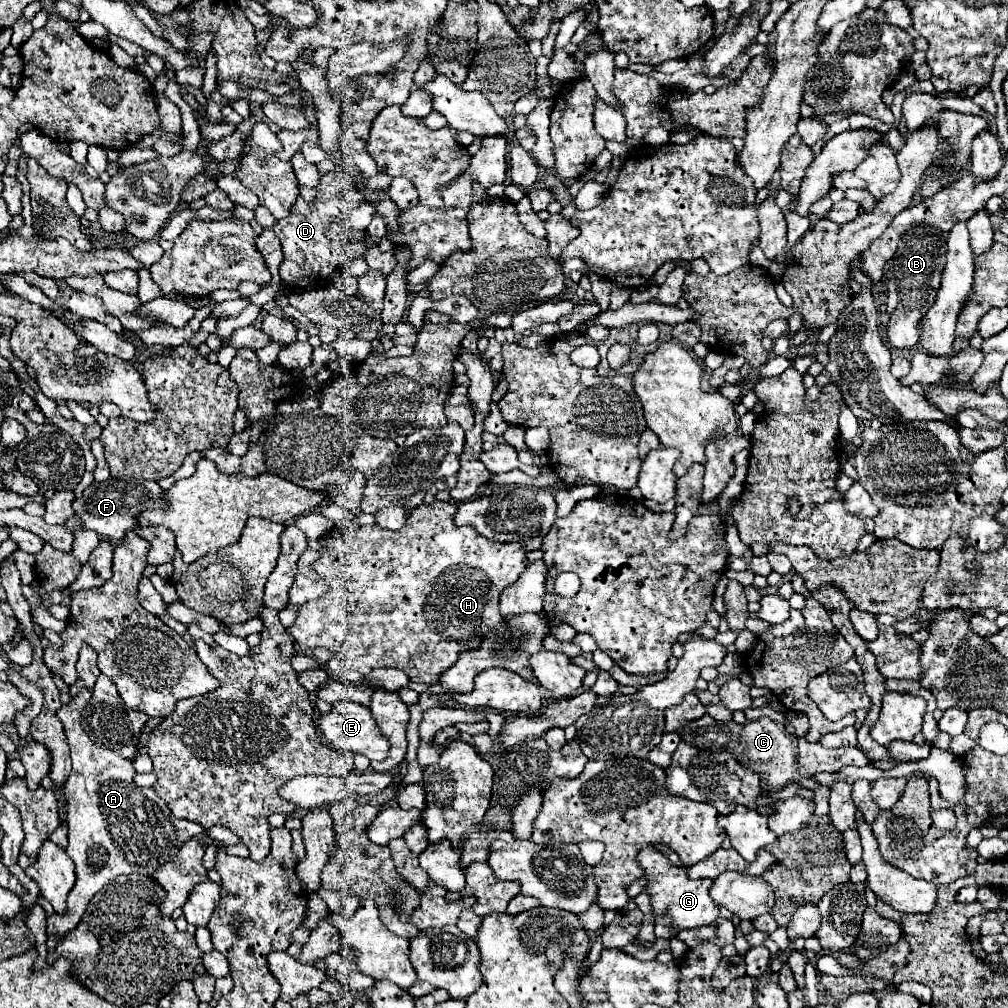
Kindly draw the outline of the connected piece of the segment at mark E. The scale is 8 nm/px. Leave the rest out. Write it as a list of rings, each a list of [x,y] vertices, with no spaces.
[[[337,702],[331,708],[331,712],[317,718],[317,728],[327,738],[327,742],[331,742],[341,752],[363,754],[369,760],[383,760],[389,752],[389,742],[373,722],[373,716],[367,706],[353,704],[353,702]]]

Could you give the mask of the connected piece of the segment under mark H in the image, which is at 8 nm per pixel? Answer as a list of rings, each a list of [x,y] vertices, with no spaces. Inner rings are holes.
[[[435,500],[429,506],[419,506],[407,518],[407,524],[401,530],[397,530],[397,532],[381,530],[377,526],[359,526],[357,528],[357,536],[353,536],[353,538],[349,538],[349,540],[345,540],[341,544],[335,544],[335,546],[329,546],[329,538],[323,536],[321,538],[321,556],[313,562],[313,568],[327,582],[329,592],[325,596],[317,598],[317,600],[311,600],[311,602],[303,604],[299,608],[297,620],[289,628],[289,632],[293,634],[297,644],[301,644],[303,648],[323,646],[323,648],[331,650],[331,654],[337,654],[347,668],[359,670],[365,676],[369,676],[371,670],[375,670],[375,668],[399,668],[414,682],[424,684],[437,683],[441,672],[445,672],[456,663],[459,652],[477,648],[481,644],[481,634],[479,632],[487,632],[489,628],[493,628],[493,626],[503,622],[503,618],[499,614],[499,594],[503,592],[503,588],[511,586],[521,576],[521,572],[527,568],[527,552],[525,552],[525,546],[521,542],[495,542],[495,540],[483,538],[475,528],[459,528],[459,526],[455,526],[453,516],[457,512],[457,506],[459,504],[455,504],[455,502],[439,502],[439,500]]]

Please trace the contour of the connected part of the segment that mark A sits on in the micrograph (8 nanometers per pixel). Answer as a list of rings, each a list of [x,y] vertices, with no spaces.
[[[81,688],[77,696],[71,698],[71,702],[63,704],[57,710],[57,718],[63,724],[65,736],[67,736],[67,744],[71,750],[71,762],[73,762],[73,772],[69,774],[67,782],[65,782],[65,796],[69,800],[67,806],[67,826],[69,826],[69,846],[67,846],[67,854],[69,858],[75,862],[75,886],[69,892],[67,898],[67,924],[69,930],[73,930],[79,922],[81,916],[87,908],[87,904],[91,902],[91,898],[103,890],[105,886],[113,884],[117,876],[121,874],[153,874],[159,866],[163,866],[165,862],[169,862],[171,858],[177,856],[177,850],[191,840],[193,836],[201,834],[203,828],[191,820],[179,820],[171,814],[171,810],[167,808],[167,804],[155,794],[155,790],[151,788],[137,788],[133,784],[133,764],[127,758],[121,758],[121,754],[117,754],[115,750],[109,750],[105,746],[97,746],[97,742],[93,742],[93,738],[89,738],[89,734],[85,734],[85,726],[81,726],[81,710],[87,706],[91,692],[87,688]]]

